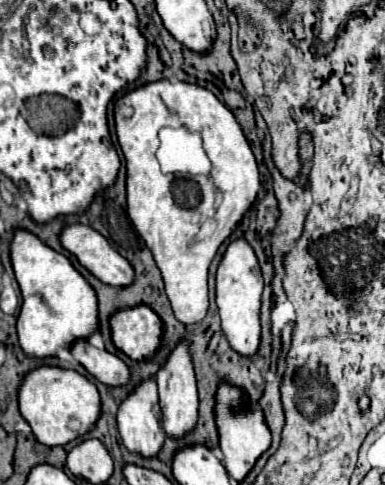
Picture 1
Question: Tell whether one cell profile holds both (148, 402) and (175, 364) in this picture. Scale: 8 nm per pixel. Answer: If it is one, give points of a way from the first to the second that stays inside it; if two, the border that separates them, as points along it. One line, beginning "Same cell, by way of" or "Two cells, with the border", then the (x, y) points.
Two cells, with the border (155, 376), (156, 383), (158, 386), (159, 404), (163, 415), (162, 423), (164, 429), (166, 430), (166, 435), (168, 437)

